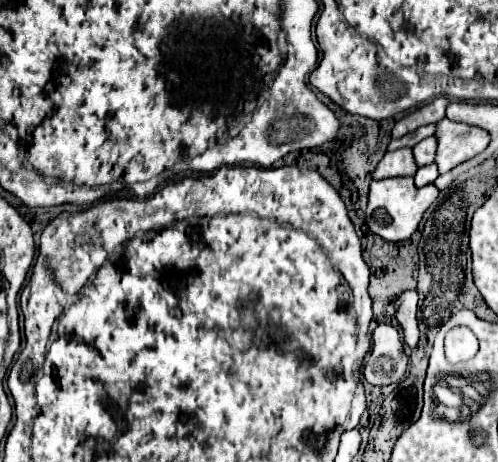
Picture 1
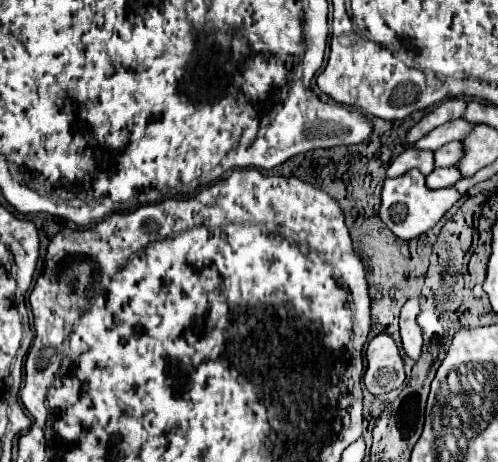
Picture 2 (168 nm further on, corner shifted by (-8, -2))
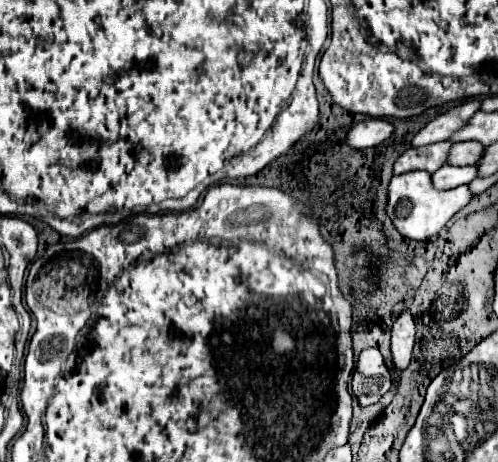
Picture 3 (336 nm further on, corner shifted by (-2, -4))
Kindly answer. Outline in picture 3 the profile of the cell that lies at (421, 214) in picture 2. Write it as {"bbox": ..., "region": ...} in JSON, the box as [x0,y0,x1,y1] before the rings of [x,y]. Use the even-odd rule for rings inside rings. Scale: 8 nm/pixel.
{"bbox":[388,171,472,239],"region":[[[408,171],[402,175],[394,175],[388,189],[388,217],[394,227],[408,239],[430,239],[442,231],[442,227],[456,215],[462,207],[472,201],[472,191],[468,185],[460,185],[456,189],[440,191],[432,185],[432,175],[426,171]]]}

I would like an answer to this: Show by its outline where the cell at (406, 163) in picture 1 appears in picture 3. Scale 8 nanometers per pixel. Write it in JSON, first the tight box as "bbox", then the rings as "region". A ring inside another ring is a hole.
{"bbox":[394,141,452,175],"region":[[[450,141],[434,143],[434,145],[426,145],[426,147],[410,147],[408,151],[404,151],[398,157],[398,161],[394,165],[394,175],[408,173],[414,169],[424,169],[428,173],[434,173],[448,161],[450,147],[452,147]]]}

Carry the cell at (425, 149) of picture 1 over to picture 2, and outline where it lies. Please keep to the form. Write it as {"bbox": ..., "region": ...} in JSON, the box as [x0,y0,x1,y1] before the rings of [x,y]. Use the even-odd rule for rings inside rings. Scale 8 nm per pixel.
{"bbox":[434,141,462,167],"region":[[[450,141],[448,145],[442,145],[434,151],[434,165],[436,167],[452,167],[462,157],[462,145],[460,141]]]}

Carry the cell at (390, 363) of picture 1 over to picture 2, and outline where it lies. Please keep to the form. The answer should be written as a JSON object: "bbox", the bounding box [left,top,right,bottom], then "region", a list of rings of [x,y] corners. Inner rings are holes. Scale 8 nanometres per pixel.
{"bbox":[364,335,404,395],"region":[[[376,335],[368,343],[366,359],[368,365],[364,373],[364,385],[372,395],[388,393],[404,383],[404,361],[396,341],[390,335]]]}

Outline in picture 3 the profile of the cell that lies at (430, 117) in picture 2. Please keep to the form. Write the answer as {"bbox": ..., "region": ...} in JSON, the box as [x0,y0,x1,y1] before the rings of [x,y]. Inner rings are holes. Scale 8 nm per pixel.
{"bbox":[412,99,480,147],"region":[[[478,99],[466,101],[462,105],[448,109],[446,113],[434,117],[424,129],[420,129],[416,133],[416,137],[412,139],[412,147],[422,147],[422,145],[430,145],[430,143],[450,139],[450,135],[454,135],[454,131],[460,131],[462,125],[466,125],[476,111],[480,111]]]}

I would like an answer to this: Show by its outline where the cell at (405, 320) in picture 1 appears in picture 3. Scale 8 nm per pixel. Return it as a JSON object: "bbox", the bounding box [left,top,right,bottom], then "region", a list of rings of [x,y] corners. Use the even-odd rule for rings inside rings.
{"bbox":[392,311,416,369],"region":[[[402,311],[400,317],[394,321],[392,327],[392,361],[396,365],[396,369],[406,369],[412,357],[412,347],[414,347],[414,335],[416,335],[416,327],[414,327],[414,319],[410,315],[410,311]]]}

